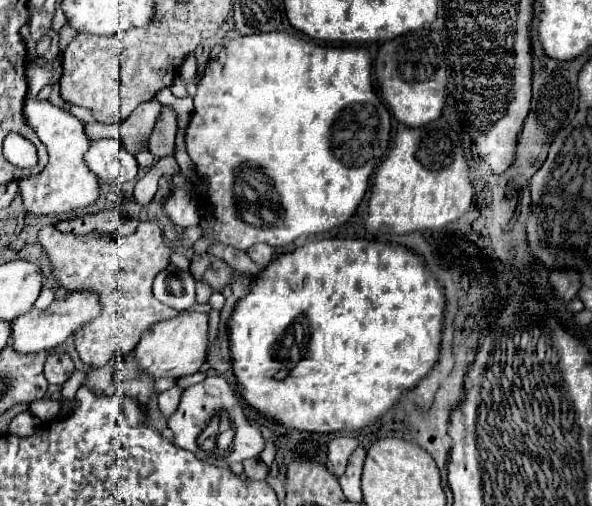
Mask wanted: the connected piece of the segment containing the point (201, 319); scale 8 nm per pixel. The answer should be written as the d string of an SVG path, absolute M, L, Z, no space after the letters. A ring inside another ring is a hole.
M181 312L175 318L169 320L161 320L155 326L151 326L151 330L147 334L143 334L143 338L139 340L137 348L135 348L135 356L137 362L143 370L147 370L147 374L155 374L155 378L161 376L189 376L193 372L199 372L201 366L207 362L205 354L207 354L207 346L209 346L209 314L207 312Z

